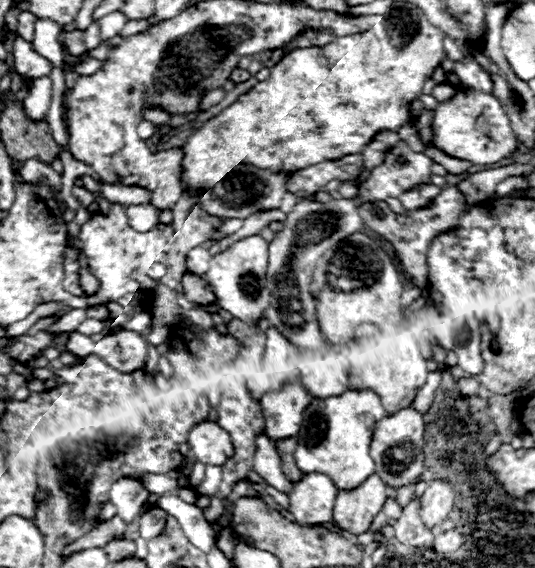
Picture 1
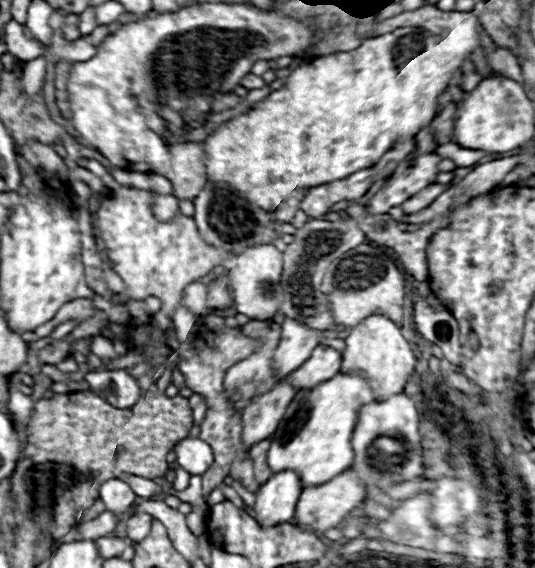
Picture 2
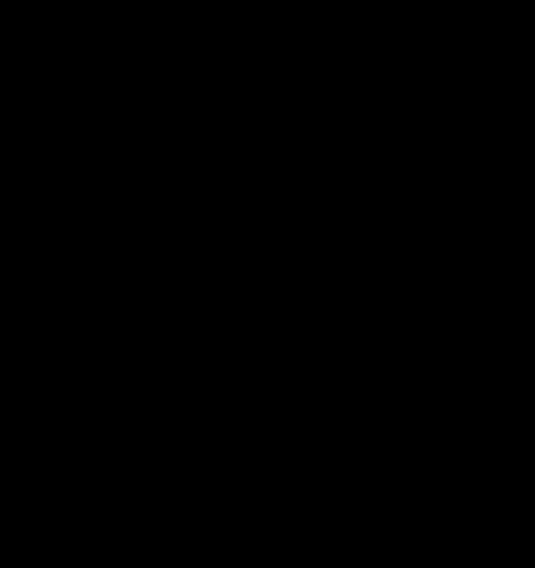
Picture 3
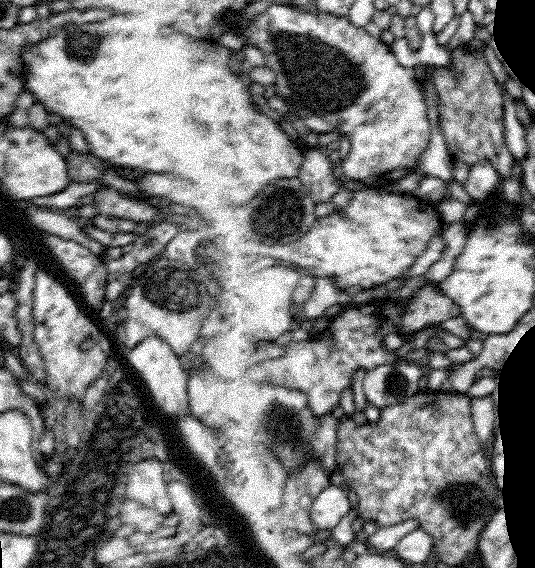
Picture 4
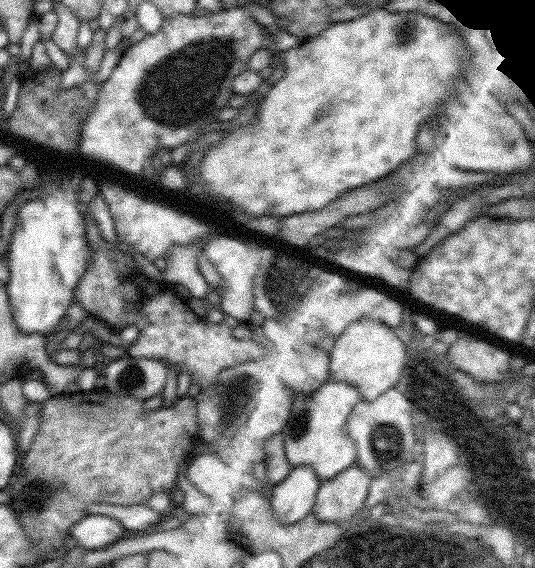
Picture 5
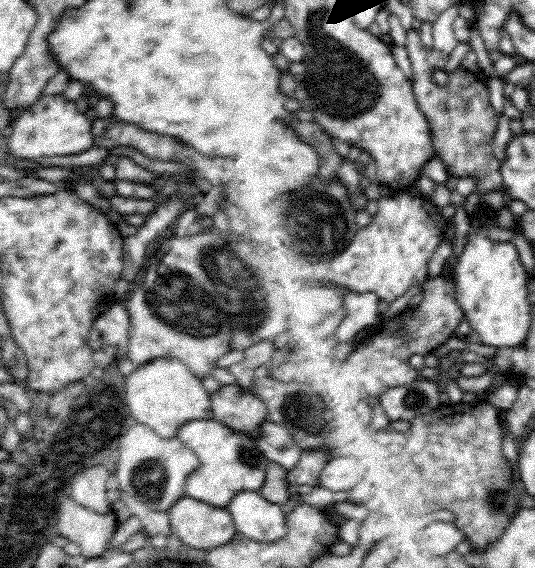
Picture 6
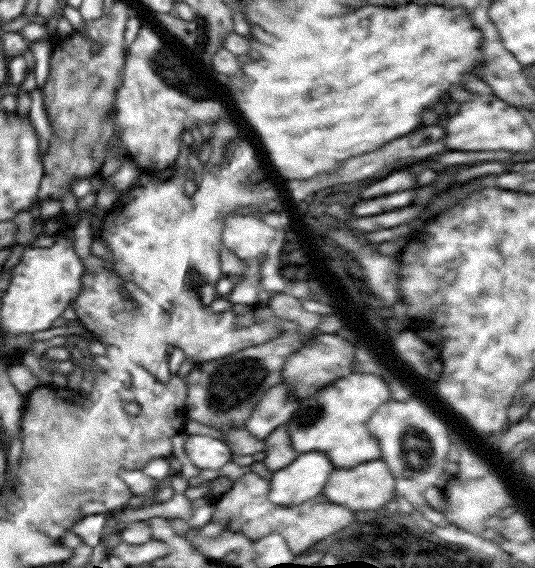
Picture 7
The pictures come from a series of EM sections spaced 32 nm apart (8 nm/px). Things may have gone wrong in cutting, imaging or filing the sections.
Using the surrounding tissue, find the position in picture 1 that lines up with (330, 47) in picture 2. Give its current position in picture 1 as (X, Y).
(305, 39)

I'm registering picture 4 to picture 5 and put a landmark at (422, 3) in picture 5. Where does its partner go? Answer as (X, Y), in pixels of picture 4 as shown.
(60, 20)

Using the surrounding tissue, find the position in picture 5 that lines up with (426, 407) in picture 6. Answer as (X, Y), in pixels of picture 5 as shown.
(119, 391)

